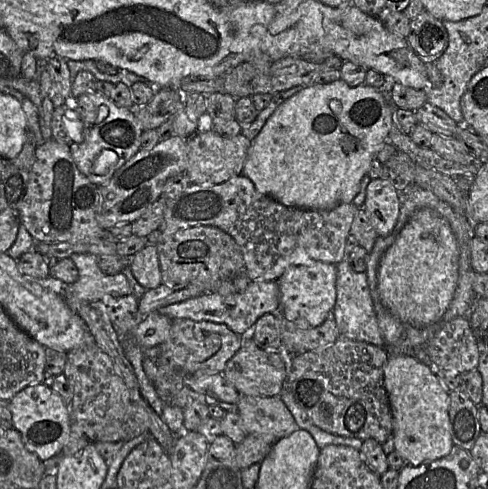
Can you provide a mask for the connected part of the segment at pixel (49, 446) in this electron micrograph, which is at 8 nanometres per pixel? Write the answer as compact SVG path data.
M43 383L33 384L19 391L10 401L13 428L20 435L26 449L43 462L59 456L71 433L71 421L62 398Z

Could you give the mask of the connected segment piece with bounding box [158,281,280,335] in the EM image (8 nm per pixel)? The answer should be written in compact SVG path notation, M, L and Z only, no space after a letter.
M251 281L241 293L229 296L217 293L204 293L196 298L161 307L158 312L170 319L189 319L225 324L233 332L242 335L253 327L264 314L275 313L280 309L280 292L277 281Z

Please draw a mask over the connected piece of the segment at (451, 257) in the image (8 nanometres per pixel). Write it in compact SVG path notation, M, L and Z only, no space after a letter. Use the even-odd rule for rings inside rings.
M432 209L418 210L380 259L377 289L382 304L403 323L417 327L437 323L454 296L458 259L458 243L449 222Z

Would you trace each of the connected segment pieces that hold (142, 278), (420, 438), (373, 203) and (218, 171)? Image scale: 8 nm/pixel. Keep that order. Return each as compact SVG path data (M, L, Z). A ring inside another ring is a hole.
M147 245L130 258L131 272L136 281L146 290L158 288L161 271L156 245Z
M392 354L385 365L384 379L393 416L395 451L402 456L406 465L419 466L449 455L454 447L449 417L450 392L436 373L411 355Z
M373 179L366 189L363 210L379 237L390 235L400 211L400 193L385 179Z
M215 131L196 132L186 140L186 175L192 184L219 185L232 177L241 175L251 142L243 134L235 137L220 136Z

